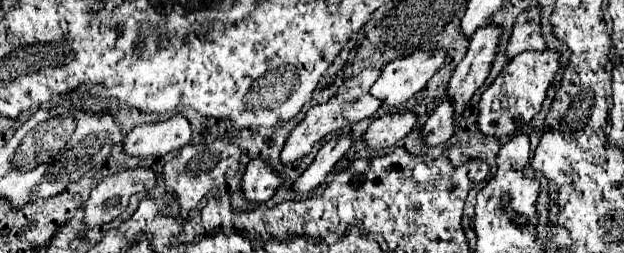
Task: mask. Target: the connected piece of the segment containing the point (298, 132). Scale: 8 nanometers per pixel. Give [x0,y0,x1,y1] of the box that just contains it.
[281,68,381,164]

